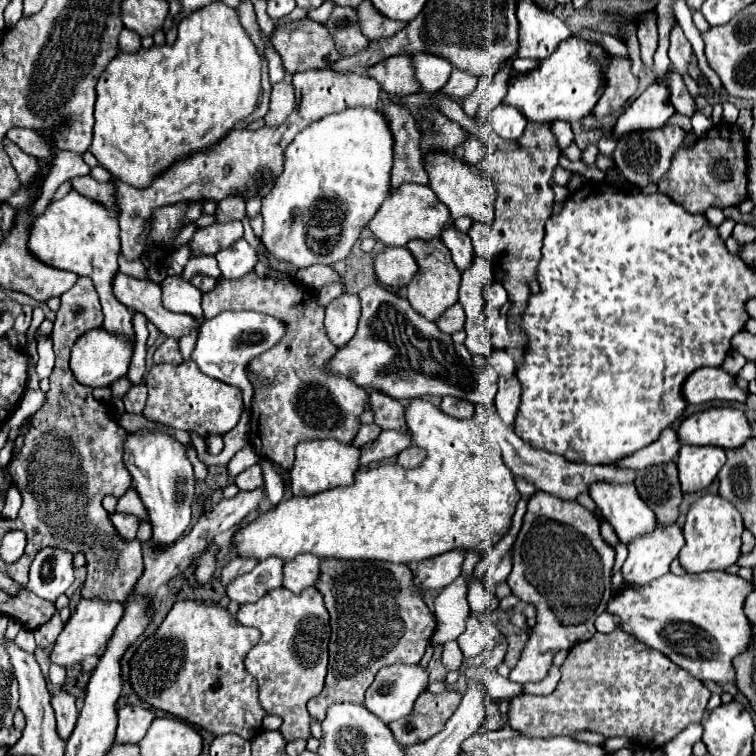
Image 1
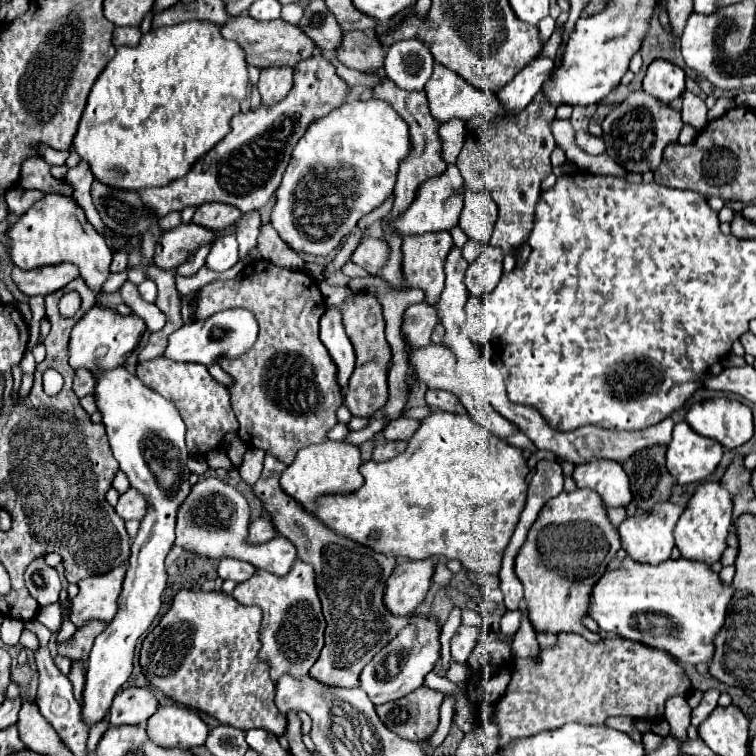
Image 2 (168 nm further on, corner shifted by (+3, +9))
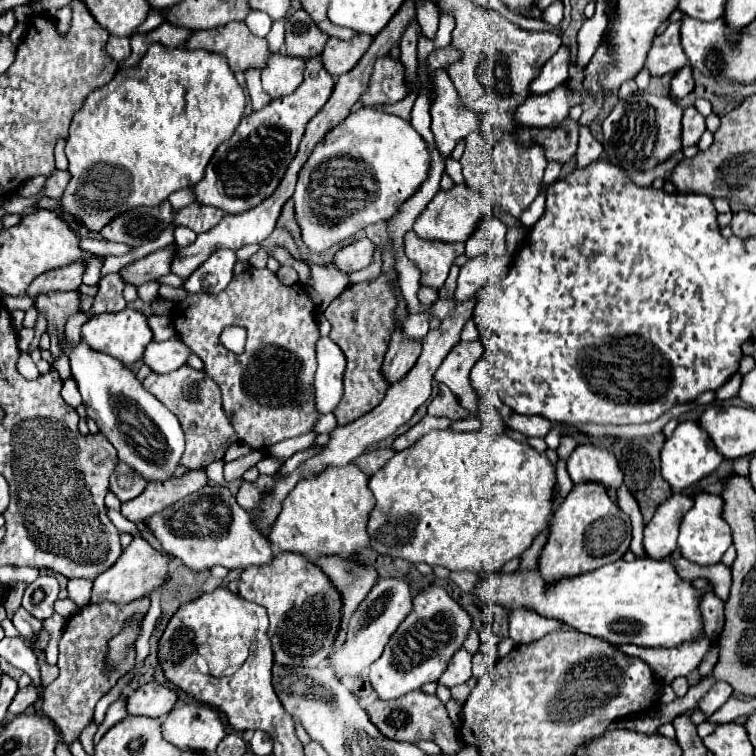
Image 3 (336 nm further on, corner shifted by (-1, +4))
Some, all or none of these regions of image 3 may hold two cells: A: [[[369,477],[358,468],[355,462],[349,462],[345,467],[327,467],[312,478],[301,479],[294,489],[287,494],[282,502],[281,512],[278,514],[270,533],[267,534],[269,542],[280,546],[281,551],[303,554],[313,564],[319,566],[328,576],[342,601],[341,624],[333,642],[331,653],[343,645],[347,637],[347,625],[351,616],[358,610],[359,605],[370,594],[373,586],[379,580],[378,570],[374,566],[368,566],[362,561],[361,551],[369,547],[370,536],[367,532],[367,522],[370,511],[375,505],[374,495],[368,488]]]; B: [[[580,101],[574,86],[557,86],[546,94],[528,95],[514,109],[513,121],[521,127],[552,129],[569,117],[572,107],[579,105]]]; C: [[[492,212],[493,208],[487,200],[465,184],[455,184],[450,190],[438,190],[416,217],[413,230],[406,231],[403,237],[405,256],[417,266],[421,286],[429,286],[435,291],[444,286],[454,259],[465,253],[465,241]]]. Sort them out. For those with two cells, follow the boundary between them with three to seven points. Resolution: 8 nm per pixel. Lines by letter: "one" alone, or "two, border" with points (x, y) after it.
A: two, border (359, 554), (357, 552), (344, 556), (333, 553), (324, 554), (316, 556), (312, 560)
B: one
C: two, border (412, 231), (425, 239), (464, 243)

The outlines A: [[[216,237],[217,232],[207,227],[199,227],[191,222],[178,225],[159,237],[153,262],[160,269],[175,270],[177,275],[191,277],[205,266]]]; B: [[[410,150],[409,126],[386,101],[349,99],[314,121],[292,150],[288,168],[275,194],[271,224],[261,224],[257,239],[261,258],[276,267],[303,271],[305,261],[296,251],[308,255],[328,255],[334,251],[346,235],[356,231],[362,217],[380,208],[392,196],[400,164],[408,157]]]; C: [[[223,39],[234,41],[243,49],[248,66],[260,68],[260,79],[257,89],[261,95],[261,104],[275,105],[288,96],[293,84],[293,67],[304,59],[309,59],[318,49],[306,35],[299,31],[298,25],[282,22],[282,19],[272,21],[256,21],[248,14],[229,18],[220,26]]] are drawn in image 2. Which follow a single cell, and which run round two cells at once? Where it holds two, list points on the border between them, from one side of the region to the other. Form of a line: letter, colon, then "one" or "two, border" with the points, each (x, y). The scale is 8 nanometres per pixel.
A: two, border (211, 243), (203, 243), (175, 270)
B: two, border (271, 223), (277, 234), (295, 251)
C: two, border (292, 68), (281, 65), (261, 69)

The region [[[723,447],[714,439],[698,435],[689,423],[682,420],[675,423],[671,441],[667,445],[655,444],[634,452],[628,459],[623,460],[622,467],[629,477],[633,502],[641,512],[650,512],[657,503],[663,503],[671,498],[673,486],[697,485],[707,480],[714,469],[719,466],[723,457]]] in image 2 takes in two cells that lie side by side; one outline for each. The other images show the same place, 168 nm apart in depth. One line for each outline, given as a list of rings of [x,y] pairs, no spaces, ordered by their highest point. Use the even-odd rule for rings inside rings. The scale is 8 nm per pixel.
[[[675,423],[666,450],[666,467],[678,487],[707,480],[723,457],[723,447],[714,439],[698,435],[689,423]]]
[[[655,444],[634,452],[623,460],[622,467],[629,477],[633,502],[641,512],[650,512],[657,503],[663,503],[671,498],[675,480],[667,471],[667,445]]]

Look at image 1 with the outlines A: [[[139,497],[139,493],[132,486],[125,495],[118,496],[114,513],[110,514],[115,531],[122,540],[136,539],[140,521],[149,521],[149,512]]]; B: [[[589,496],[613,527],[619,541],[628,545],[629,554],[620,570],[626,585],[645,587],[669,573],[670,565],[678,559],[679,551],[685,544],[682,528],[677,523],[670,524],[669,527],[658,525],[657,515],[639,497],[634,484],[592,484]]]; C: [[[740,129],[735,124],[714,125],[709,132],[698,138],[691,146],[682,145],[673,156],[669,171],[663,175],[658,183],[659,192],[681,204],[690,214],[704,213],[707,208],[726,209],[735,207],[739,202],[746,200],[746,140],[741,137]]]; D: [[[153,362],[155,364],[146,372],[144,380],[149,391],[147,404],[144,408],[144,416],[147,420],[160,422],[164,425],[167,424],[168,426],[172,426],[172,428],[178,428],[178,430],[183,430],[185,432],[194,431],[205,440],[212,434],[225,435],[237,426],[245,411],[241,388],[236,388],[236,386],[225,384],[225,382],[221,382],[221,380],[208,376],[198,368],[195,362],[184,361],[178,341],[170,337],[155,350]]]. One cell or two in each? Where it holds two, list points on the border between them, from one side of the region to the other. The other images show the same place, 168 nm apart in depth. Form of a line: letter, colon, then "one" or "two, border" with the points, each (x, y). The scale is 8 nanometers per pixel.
A: two, border (114, 513), (131, 513), (140, 520)
B: two, border (657, 524), (654, 530), (647, 534), (636, 536), (627, 544)
C: one
D: two, border (183, 361), (176, 366), (166, 362), (155, 364)

